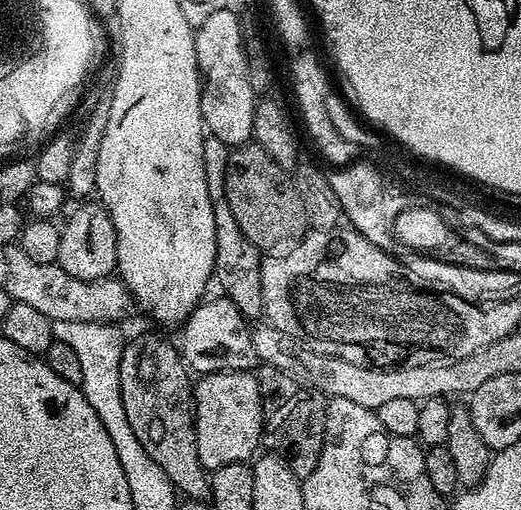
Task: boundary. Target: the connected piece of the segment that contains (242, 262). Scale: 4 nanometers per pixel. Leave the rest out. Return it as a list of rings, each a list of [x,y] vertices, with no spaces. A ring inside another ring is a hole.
[[[213,137],[207,138],[202,145],[204,153],[204,177],[208,181],[208,197],[212,201],[212,213],[216,225],[216,257],[214,258],[213,278],[222,286],[221,294],[240,309],[246,320],[254,321],[262,310],[262,260],[261,251],[240,233],[240,225],[236,225],[236,217],[232,217],[232,209],[228,205],[226,192],[226,170],[230,160],[231,148]]]

